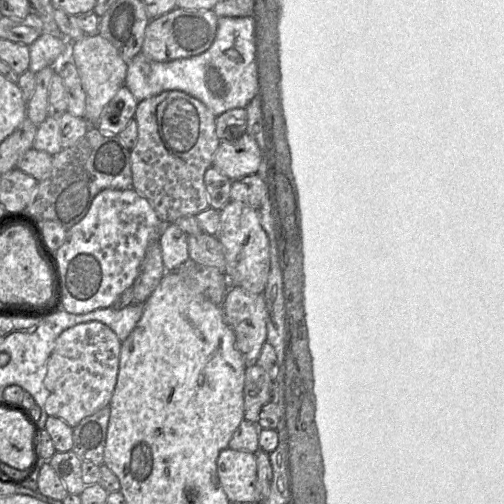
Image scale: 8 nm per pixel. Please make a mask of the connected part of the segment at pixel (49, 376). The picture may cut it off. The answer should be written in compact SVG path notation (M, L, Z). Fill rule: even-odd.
M99 321L79 323L64 330L47 361L44 386L48 391L48 416L59 417L74 428L85 417L108 406L117 381L121 344L114 331Z

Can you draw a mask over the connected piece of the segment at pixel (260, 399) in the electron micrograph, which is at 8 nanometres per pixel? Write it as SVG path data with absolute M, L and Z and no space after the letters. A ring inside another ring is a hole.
M258 364L247 366L244 380L244 419L257 424L262 408L272 401L273 381Z

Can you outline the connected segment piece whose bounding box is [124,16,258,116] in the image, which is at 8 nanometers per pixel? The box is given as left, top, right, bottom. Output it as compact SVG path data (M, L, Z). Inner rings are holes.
M252 16L219 17L215 39L201 54L156 62L140 52L127 64L124 85L137 102L164 91L179 90L200 100L215 116L234 108L245 108L258 93L254 19Z

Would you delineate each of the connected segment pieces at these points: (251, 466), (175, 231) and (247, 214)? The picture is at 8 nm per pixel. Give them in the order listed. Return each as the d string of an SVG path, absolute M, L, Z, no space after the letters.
M227 447L217 459L217 475L230 503L261 503L256 454Z
M165 224L159 244L167 271L173 271L189 260L187 235L175 224Z
M230 201L220 211L220 226L217 235L225 256L225 275L231 286L239 286L252 294L264 293L270 273L269 241L259 219L259 209L242 202Z

